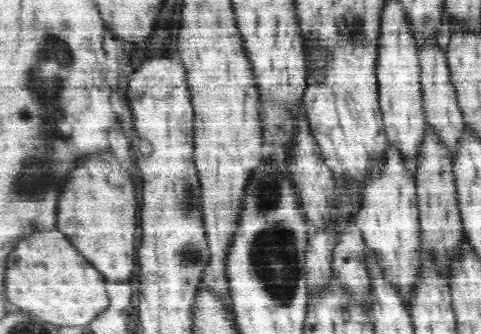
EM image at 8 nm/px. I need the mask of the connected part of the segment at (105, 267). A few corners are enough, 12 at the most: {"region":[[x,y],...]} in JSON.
{"region":[[119,160],[73,172],[56,226],[105,280],[132,282],[135,186]]}

